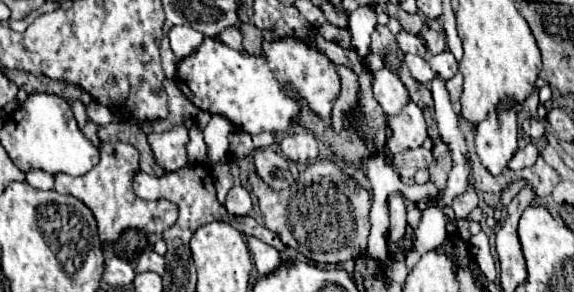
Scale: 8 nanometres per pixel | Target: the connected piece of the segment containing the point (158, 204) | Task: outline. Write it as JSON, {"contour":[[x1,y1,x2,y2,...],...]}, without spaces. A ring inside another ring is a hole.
{"contour":[[105,143,101,147,101,161,81,177,55,177,55,191,81,199,95,215,99,235,105,243,115,241,125,229,140,229,161,235,177,221,177,205,171,201,145,201,133,193,133,173,139,169,139,151,129,143]]}

